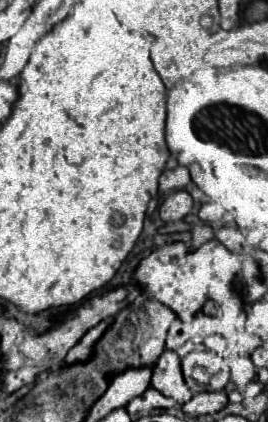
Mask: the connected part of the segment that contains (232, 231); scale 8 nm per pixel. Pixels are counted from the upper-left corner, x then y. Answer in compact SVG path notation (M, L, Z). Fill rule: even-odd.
M223 226L223 228L215 234L215 238L217 238L221 244L225 244L229 250L237 250L237 252L245 250L245 236L243 236L237 228L233 228L233 226Z

